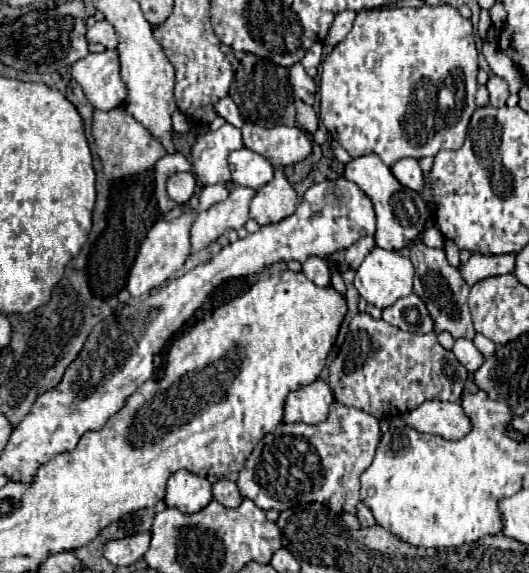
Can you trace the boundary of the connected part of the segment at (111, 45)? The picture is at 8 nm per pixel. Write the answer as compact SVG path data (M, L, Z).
M106 20L96 22L92 28L88 28L86 40L88 42L100 42L108 50L116 50L116 46L118 46L118 34L116 34L114 26L110 26Z

